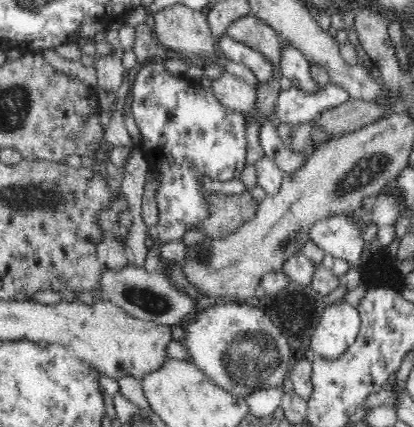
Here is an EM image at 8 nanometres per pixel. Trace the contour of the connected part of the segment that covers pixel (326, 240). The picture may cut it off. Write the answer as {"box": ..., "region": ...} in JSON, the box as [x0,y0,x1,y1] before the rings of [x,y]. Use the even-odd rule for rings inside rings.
{"box":[310,215,363,268],"region":[[[345,215],[324,217],[310,228],[311,241],[325,254],[344,259],[351,268],[358,267],[363,251],[359,230]]]}

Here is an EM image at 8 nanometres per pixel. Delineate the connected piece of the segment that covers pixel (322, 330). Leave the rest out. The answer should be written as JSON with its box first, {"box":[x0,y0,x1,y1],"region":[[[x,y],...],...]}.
{"box":[310,300,360,358],"region":[[[345,300],[325,306],[318,326],[312,332],[310,347],[315,355],[334,358],[344,353],[356,340],[360,330],[360,315],[356,307]]]}

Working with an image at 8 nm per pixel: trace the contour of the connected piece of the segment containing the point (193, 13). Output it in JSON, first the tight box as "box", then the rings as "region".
{"box":[151,4,218,58],"region":[[[176,4],[158,10],[151,17],[151,21],[157,43],[169,53],[175,53],[186,58],[192,56],[212,58],[218,49],[217,41],[213,38],[204,10],[198,11],[186,5]]]}

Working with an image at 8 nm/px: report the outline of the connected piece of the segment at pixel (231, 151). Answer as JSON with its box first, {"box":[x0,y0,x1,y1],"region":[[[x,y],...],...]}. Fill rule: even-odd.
{"box":[128,62,246,243],"region":[[[150,62],[138,72],[134,88],[129,89],[129,94],[128,107],[142,133],[139,148],[150,162],[154,177],[160,179],[156,192],[158,224],[148,234],[156,234],[160,238],[160,241],[154,243],[180,240],[187,230],[197,229],[198,224],[210,216],[210,200],[208,194],[204,198],[198,178],[230,180],[242,172],[246,162],[244,116],[234,114],[233,110],[223,106],[211,87],[204,88],[200,81],[191,81],[186,75],[172,76],[158,62]]]}

